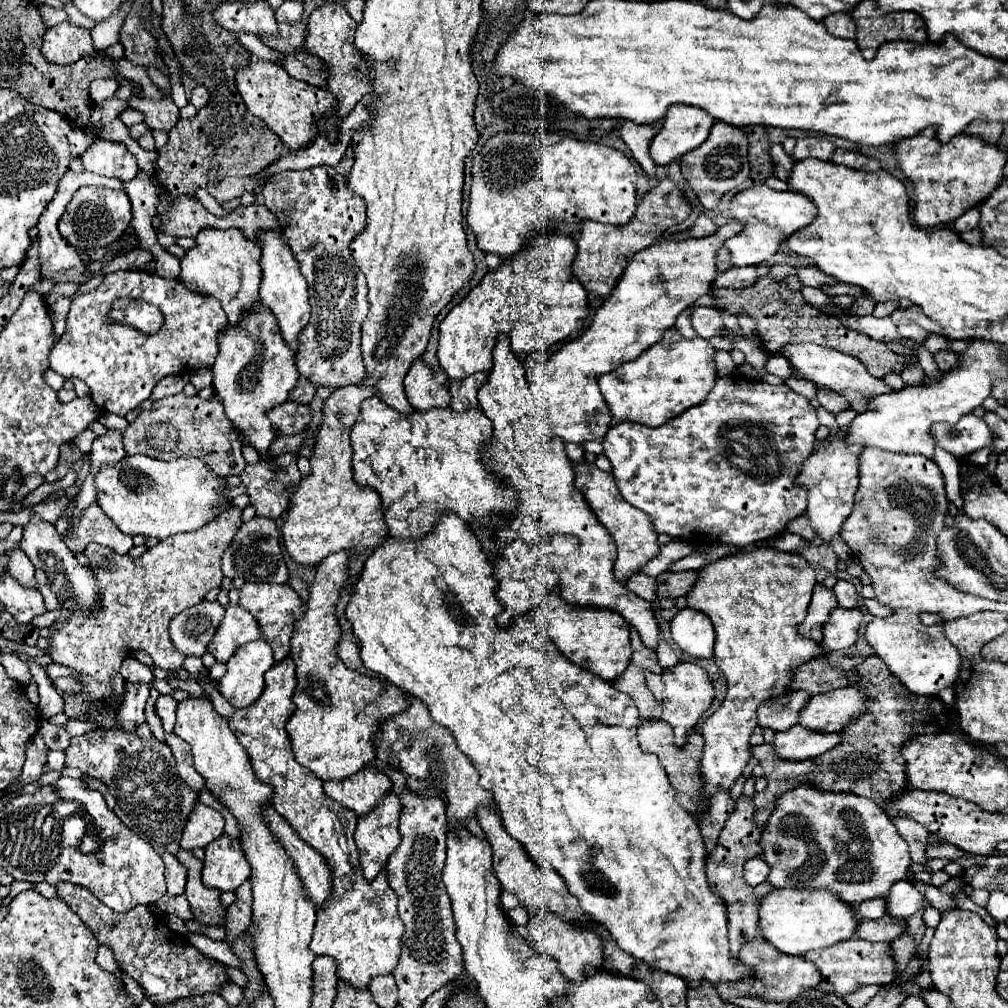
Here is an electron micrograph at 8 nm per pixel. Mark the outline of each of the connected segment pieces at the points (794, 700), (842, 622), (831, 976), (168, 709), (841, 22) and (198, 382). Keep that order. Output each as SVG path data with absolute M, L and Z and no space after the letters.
M802 689L788 693L786 697L776 697L762 703L758 709L758 725L772 731L786 731L798 723L798 713L810 701L810 695Z
M836 607L830 613L830 623L824 627L822 645L832 651L852 647L860 635L862 619L864 619L864 613L860 609Z
M850 939L832 947L826 947L822 951L808 953L806 959L810 959L820 975L824 977L818 985L820 991L830 991L836 995L848 995L854 993L862 985L888 985L896 977L896 963L892 959L892 947L886 943L870 943L864 939Z
M158 697L156 699L156 713L162 721L162 727L166 733L172 733L174 729L174 723L176 723L176 707L178 707L178 701L170 697Z
M834 13L832 17L824 19L824 27L842 39L856 39L856 23L850 13Z
M196 369L190 375L190 383L194 383L196 389L204 389L212 383L212 369Z

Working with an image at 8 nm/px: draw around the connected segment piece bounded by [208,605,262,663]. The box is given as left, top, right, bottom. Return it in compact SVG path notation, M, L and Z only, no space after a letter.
M230 605L226 607L224 621L214 639L210 641L208 651L216 657L216 661L226 663L238 647L250 641L258 641L260 635L262 633L254 615L250 615L250 611L242 609L240 605Z

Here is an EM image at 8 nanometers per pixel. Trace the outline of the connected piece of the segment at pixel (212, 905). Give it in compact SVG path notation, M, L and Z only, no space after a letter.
M180 849L176 853L176 859L186 867L188 877L186 877L186 891L184 895L190 901L192 913L198 917L196 921L202 925L224 925L226 909L220 903L220 891L218 889L208 889L200 881L200 871L202 871L202 861L192 855L192 851Z

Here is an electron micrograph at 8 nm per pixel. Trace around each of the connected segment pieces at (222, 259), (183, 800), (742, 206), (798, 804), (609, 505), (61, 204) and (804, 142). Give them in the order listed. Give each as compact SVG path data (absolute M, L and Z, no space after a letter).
M204 229L196 237L196 247L186 251L178 279L190 291L216 297L226 311L228 321L232 325L238 325L242 317L250 315L254 303L258 301L258 287L262 281L260 255L260 247L248 241L238 229Z
M96 729L72 739L66 751L66 767L78 767L82 773L100 779L118 801L114 813L120 821L134 829L144 841L150 841L158 855L164 851L176 853L180 849L182 829L194 809L198 793L186 787L178 777L176 761L168 745L156 737L142 739L120 729Z
M762 183L742 191L732 199L730 217L746 223L742 233L734 235L728 241L732 263L736 267L746 267L746 265L758 265L762 261L770 261L786 237L790 237L792 233L804 229L804 225L810 225L814 221L816 209L814 209L814 203L802 193L774 191Z
M802 783L778 799L776 811L770 815L762 835L762 859L770 865L770 885L778 889L828 889L850 905L870 899L884 899L890 887L904 879L912 869L908 843L900 837L888 815L866 797L852 793L822 793Z
M586 461L578 463L574 467L574 473L576 473L578 491L584 495L586 503L590 505L590 509L594 511L598 521L606 527L606 531L612 535L612 539L616 543L618 557L614 563L614 575L618 581L626 583L634 573L640 573L644 569L644 565L660 553L658 533L654 533L654 525L650 525L650 519L646 517L646 513L642 513L640 509L634 509L626 503L626 499L618 493L618 487L610 473L604 473L596 465L590 465Z
M68 171L62 179L60 179L60 189L56 193L56 197L50 201L46 213L40 217L40 223L37 223L38 235L37 239L40 239L40 265L42 265L42 277L44 279L50 279L54 283L76 283L76 285L82 285L86 283L90 277L86 275L86 263L80 259L80 255L76 253L76 249L72 249L64 239L62 235L58 233L58 221L68 205L68 201L72 199L72 195L82 187L82 185L108 185L110 179L106 177L98 177L98 175L92 175L88 171L84 173L74 173L74 171Z
M804 137L804 139L798 139L798 143L796 143L794 159L802 161L806 157L814 157L814 159L830 161L834 149L836 149L836 145L830 143L828 139L822 139L822 137Z

